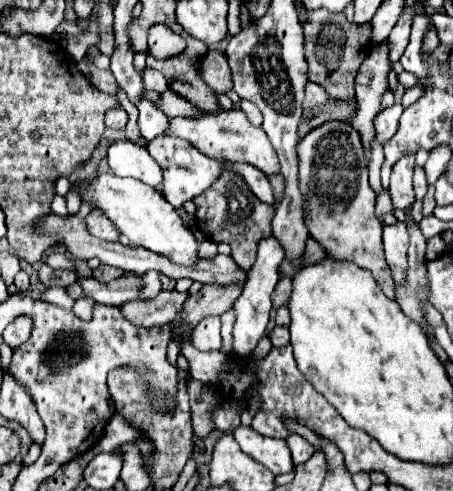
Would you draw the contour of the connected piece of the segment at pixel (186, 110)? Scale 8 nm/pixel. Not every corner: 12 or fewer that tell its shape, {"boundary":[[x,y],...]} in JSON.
{"boundary":[[165,90],[159,104],[153,104],[167,118],[193,116],[199,112],[179,100],[175,92]]}

